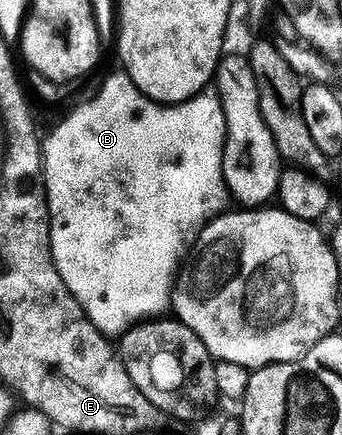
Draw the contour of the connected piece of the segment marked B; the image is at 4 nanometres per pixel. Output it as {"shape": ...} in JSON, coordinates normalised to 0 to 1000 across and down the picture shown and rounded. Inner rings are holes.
{"shape":[[[345,168],[345,172],[319,172],[295,191],[295,202],[284,209],[284,221],[275,223],[263,237],[237,237],[155,303],[140,313],[129,313],[126,326],[120,331],[120,363],[126,368],[126,409],[132,416],[132,460],[143,474],[143,485],[137,492],[137,547],[143,561],[149,563],[149,582],[155,584],[155,618],[173,628],[181,653],[202,667],[202,676],[219,683],[219,692],[234,701],[237,708],[249,713],[251,733],[272,740],[272,749],[295,759],[298,770],[310,775],[354,775],[374,761],[383,747],[409,745],[415,738],[444,736],[450,729],[468,726],[471,715],[497,703],[500,697],[500,671],[509,667],[512,646],[506,651],[506,630],[518,623],[518,611],[529,605],[529,584],[541,575],[553,577],[558,561],[576,547],[585,536],[588,524],[599,520],[605,510],[632,501],[649,487],[673,474],[675,451],[670,446],[670,432],[658,425],[658,400],[646,382],[652,379],[652,343],[658,340],[658,262],[646,248],[646,234],[637,232],[632,216],[623,214],[579,214],[556,223],[556,228],[541,228],[529,237],[459,237],[447,228],[433,228],[415,209],[395,198],[383,184],[377,184],[374,172],[363,168]]]}

